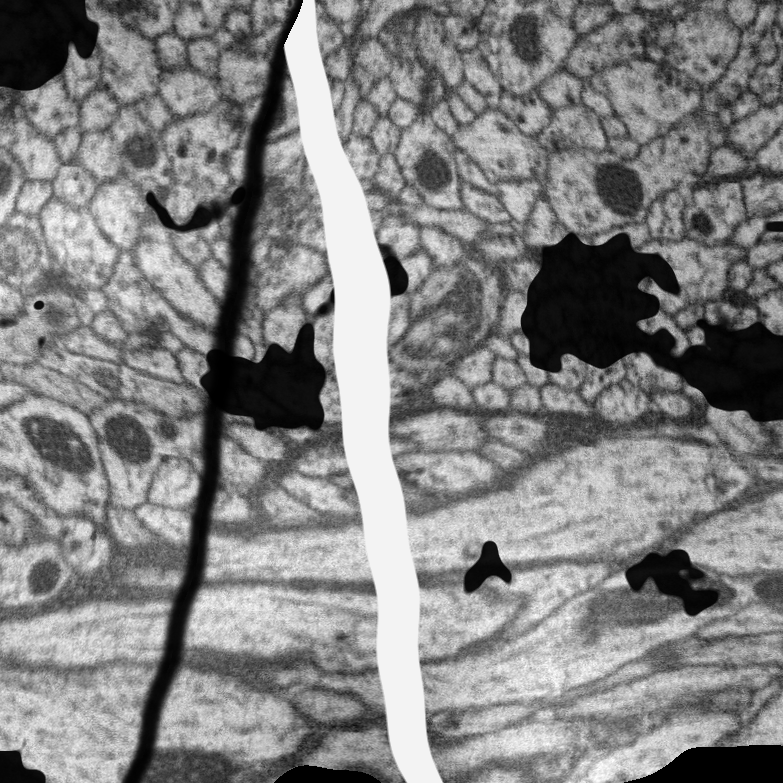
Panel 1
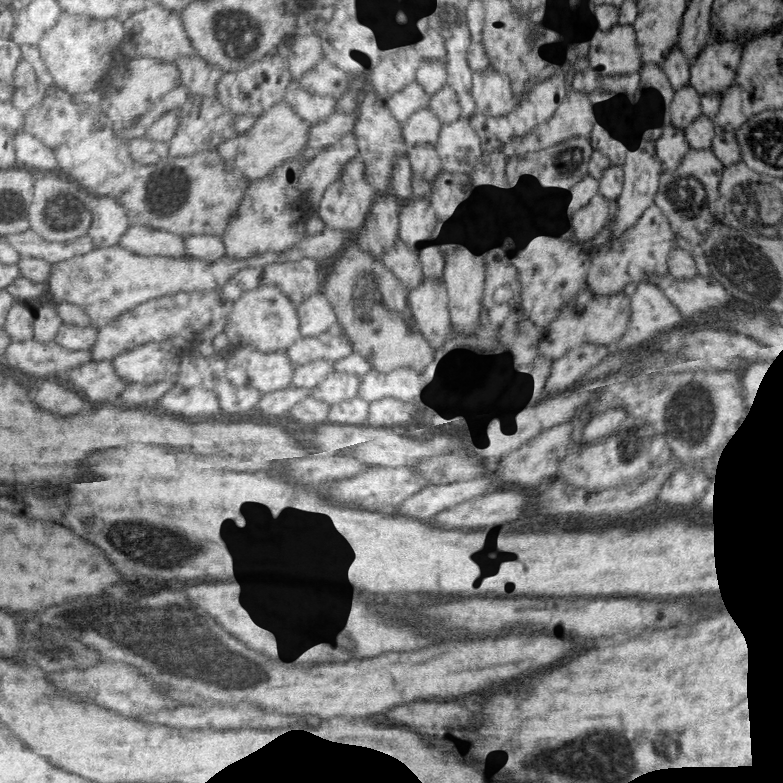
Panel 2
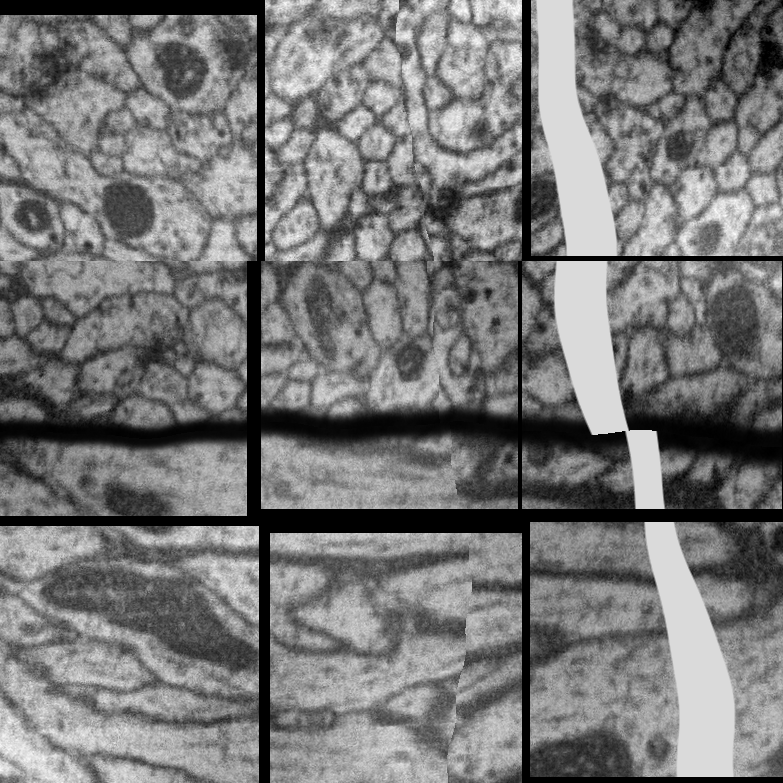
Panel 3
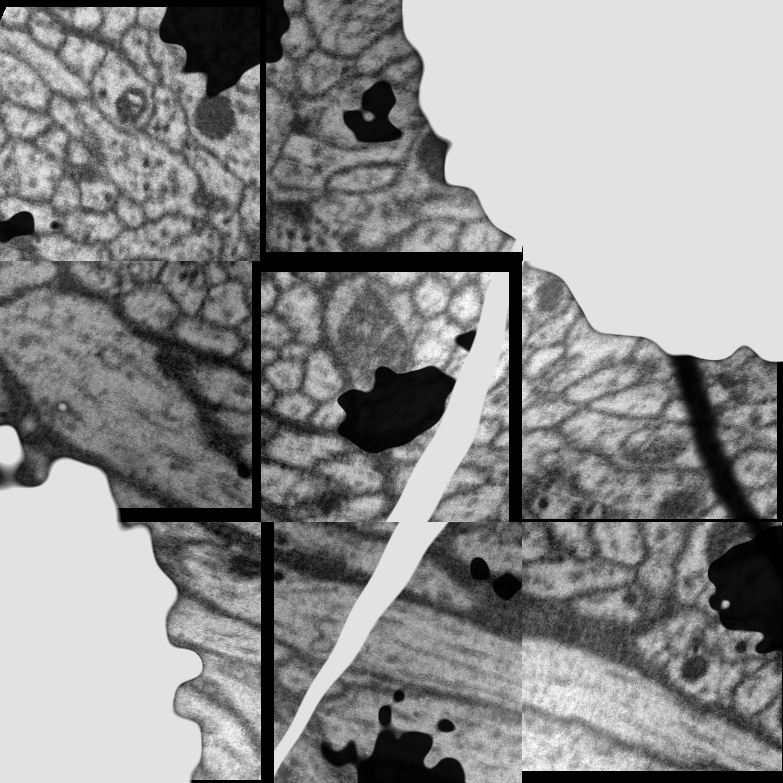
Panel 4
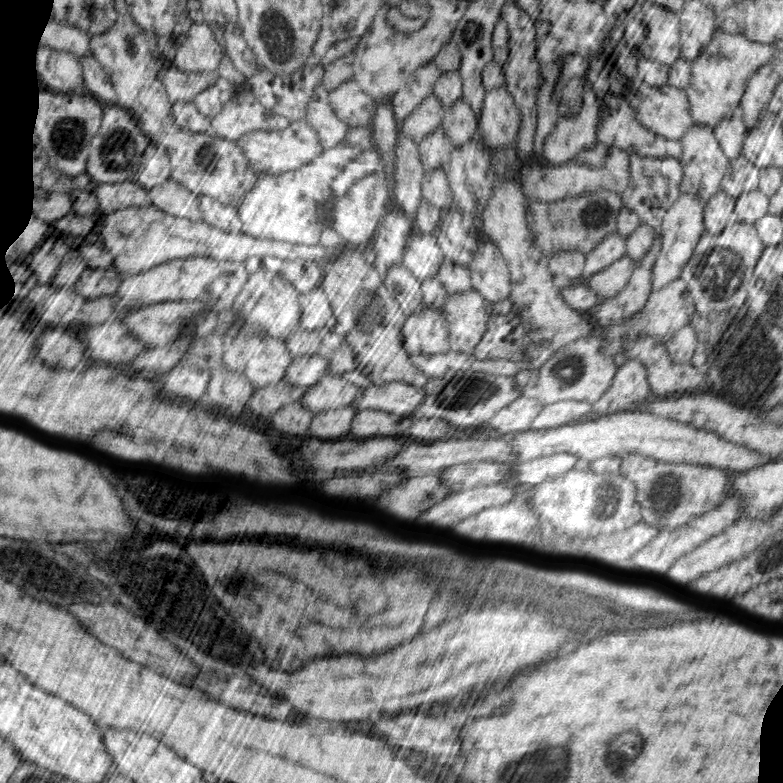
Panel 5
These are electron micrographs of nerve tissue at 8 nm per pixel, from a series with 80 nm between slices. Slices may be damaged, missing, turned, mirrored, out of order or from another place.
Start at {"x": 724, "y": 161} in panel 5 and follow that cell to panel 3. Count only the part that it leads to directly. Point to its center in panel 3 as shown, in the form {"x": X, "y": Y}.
{"x": 682, "y": 137}

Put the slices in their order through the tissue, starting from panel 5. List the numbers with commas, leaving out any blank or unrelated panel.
5, 2, 3, 1, 4

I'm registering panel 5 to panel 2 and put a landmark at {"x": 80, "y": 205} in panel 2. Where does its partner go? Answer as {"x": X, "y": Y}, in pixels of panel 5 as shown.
{"x": 134, "y": 149}

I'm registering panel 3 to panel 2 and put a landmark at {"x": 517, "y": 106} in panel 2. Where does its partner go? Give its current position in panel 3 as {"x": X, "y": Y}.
{"x": 478, "y": 139}

